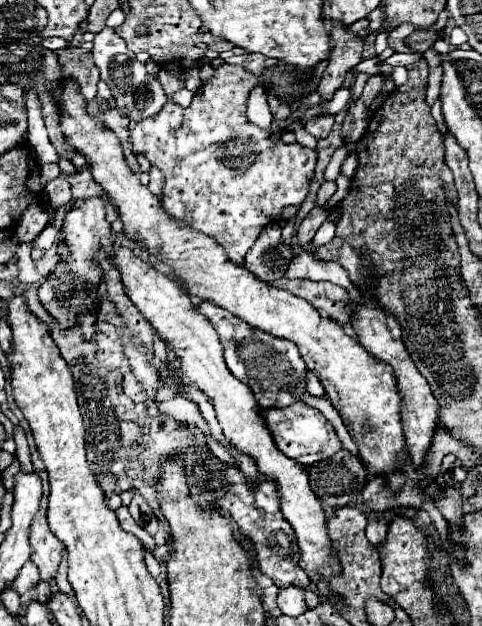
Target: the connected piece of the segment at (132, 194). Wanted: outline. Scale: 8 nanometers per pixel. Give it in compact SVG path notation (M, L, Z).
M64 80L60 112L66 138L78 152L88 158L94 180L108 192L110 200L118 204L118 214L124 222L124 234L138 244L144 244L150 254L162 250L164 262L168 262L186 282L190 294L226 308L234 316L256 328L262 328L268 334L292 340L300 348L306 366L320 378L326 396L332 400L352 440L358 444L358 452L366 470L374 476L380 476L392 492L400 492L406 474L402 468L398 468L398 454L406 452L406 436L402 430L400 414L402 396L396 388L396 376L392 368L366 352L366 348L350 338L338 322L322 318L320 312L314 310L306 300L258 280L244 266L234 266L226 252L214 244L214 240L170 218L166 210L160 208L158 198L146 186L142 186L138 176L134 176L126 166L120 142L114 132L104 128L98 118L88 116L86 100L74 82Z

